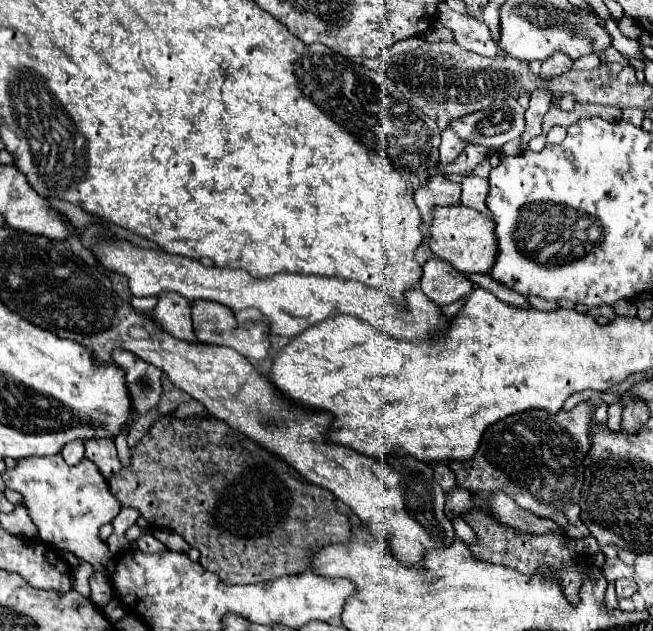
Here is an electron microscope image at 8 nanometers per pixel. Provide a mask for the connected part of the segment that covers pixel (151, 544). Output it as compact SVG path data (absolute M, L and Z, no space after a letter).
M143 534L139 540L137 540L137 548L143 550L143 552L161 552L165 550L165 546L161 546L161 542L157 538L153 538L153 534Z

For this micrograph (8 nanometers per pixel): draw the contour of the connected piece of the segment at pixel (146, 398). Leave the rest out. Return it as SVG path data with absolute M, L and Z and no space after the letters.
M113 350L113 360L125 370L127 388L133 398L133 414L139 416L155 408L161 398L161 370L127 350Z

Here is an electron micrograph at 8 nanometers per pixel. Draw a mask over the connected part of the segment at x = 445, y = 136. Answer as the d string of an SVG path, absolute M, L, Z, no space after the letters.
M445 128L445 130L441 132L441 146L439 146L441 158L439 158L439 162L441 162L441 164L453 162L453 160L461 154L461 150L463 150L465 146L467 146L467 142L461 142L461 138L457 138L457 134L453 134L453 130Z

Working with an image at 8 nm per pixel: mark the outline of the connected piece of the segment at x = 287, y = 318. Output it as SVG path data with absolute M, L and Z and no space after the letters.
M127 240L121 242L101 242L95 246L93 250L95 260L99 264L103 264L109 270L121 272L129 278L129 288L135 296L153 296L153 294L161 294L161 292L177 292L187 300L217 300L225 306L229 306L233 312L241 310L241 308L257 308L271 324L271 332L279 334L279 336L287 336L293 338L299 332L311 328L313 324L323 322L329 316L337 316L341 314L351 314L357 316L369 324L373 324L377 330L395 336L395 338L407 338L407 340L425 340L433 330L441 330L447 326L447 318L441 316L439 306L433 304L419 288L407 290L405 292L405 308L403 310L395 310L395 304L389 300L389 296L381 290L373 290L365 284L353 282L353 280L343 280L343 278L321 278L321 276L313 276L313 274L275 274L273 278L253 278L249 274L245 274L245 270L225 270L225 268L217 268L217 266L203 266L199 260L193 258L185 258L185 256L175 256L175 254L167 254L167 252L153 252L153 250L143 250L139 246L133 246Z

